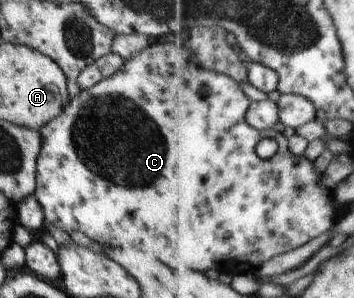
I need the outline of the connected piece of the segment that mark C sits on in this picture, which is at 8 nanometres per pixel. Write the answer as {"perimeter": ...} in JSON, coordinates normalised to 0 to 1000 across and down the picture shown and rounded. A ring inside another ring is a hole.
{"perimeter":[[[483,128],[435,138],[410,168],[356,201],[325,248],[294,262],[254,299],[229,302],[218,326],[198,332],[161,396],[113,430],[119,493],[102,537],[96,654],[121,695],[124,768],[136,772],[136,752],[155,752],[195,792],[203,772],[226,772],[291,832],[308,822],[342,832],[353,852],[381,839],[404,859],[444,859],[455,879],[497,903],[528,896],[573,913],[613,906],[613,919],[653,913],[655,923],[720,916],[777,859],[850,832],[873,819],[884,799],[924,785],[924,772],[946,758],[941,631],[912,617],[910,584],[887,540],[864,517],[842,523],[819,500],[819,463],[805,450],[777,433],[737,436],[709,423],[701,383],[712,349],[672,268],[653,252],[568,221],[562,185],[534,164],[523,141],[503,151]],[[743,463],[774,463],[788,483],[782,517],[763,534],[743,534],[726,517],[726,490]]]}

